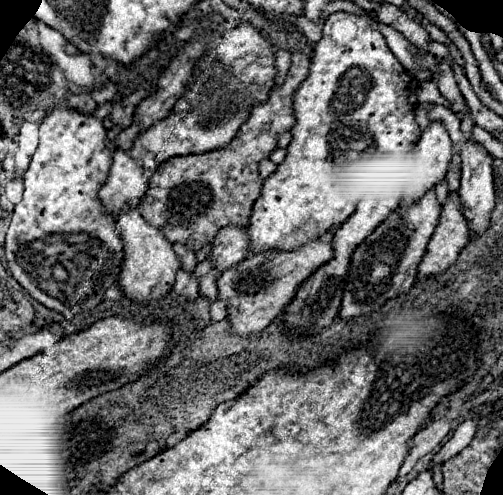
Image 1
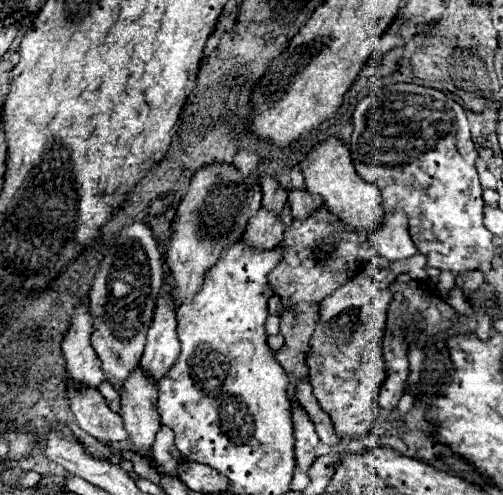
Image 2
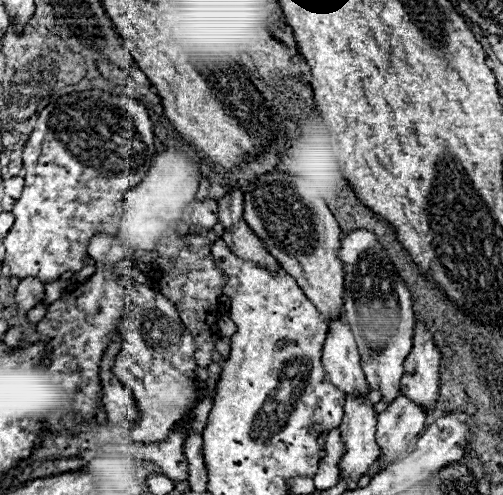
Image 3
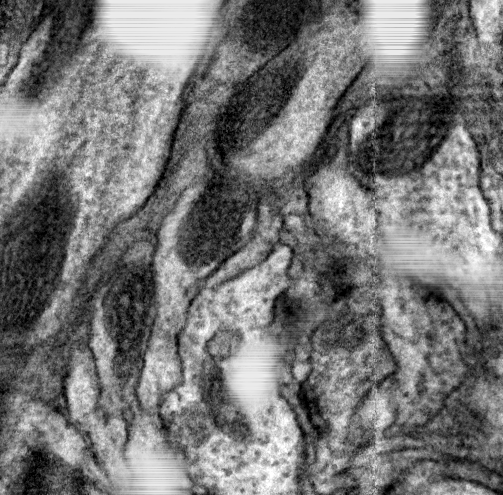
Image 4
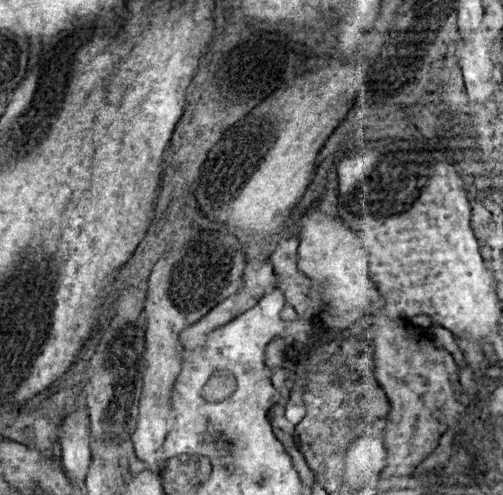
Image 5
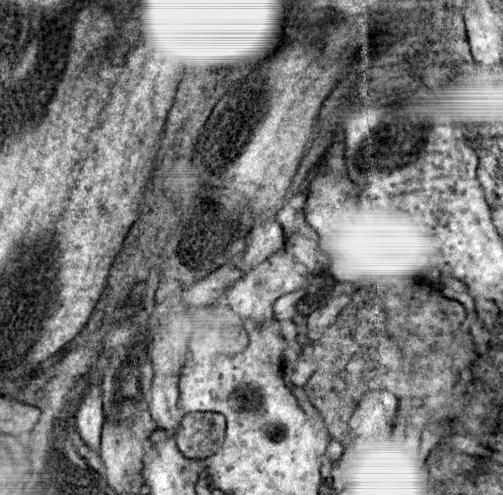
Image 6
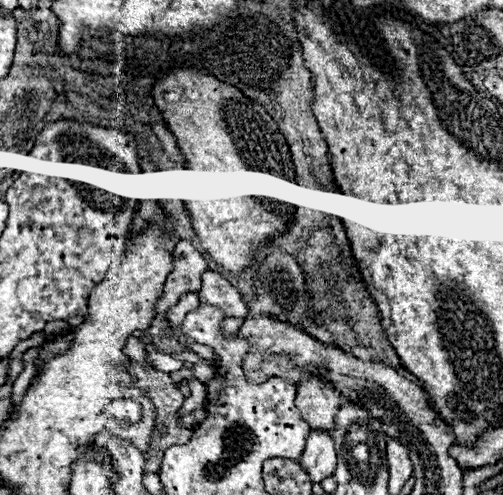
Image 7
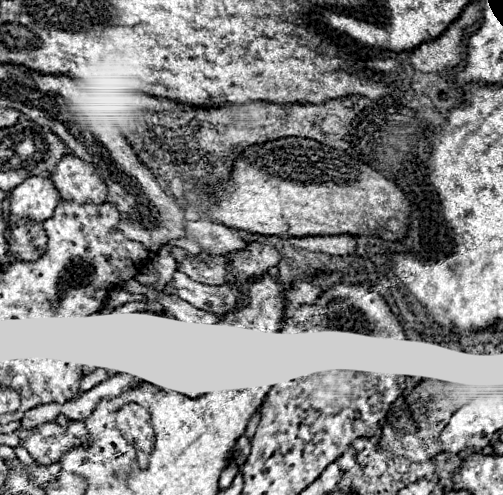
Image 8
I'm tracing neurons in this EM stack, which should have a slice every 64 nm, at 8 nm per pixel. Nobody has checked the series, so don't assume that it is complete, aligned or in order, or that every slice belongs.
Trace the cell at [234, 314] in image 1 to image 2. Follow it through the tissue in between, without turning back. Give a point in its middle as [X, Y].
[217, 211]

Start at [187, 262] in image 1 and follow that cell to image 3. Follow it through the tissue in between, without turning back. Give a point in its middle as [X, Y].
[202, 212]

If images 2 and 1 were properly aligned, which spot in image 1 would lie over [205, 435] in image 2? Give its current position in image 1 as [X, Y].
[389, 90]

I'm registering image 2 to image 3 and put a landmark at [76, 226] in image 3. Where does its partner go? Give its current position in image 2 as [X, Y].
[426, 226]

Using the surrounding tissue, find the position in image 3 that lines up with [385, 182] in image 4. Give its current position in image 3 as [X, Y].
[117, 182]

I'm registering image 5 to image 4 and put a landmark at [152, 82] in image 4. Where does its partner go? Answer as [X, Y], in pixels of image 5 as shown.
[139, 129]

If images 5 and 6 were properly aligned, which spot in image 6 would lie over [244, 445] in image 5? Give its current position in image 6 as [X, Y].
[257, 401]

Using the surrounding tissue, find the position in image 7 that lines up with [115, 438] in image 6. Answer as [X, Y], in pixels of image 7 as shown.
[373, 481]

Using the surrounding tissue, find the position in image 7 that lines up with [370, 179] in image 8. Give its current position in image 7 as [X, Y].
[225, 101]

